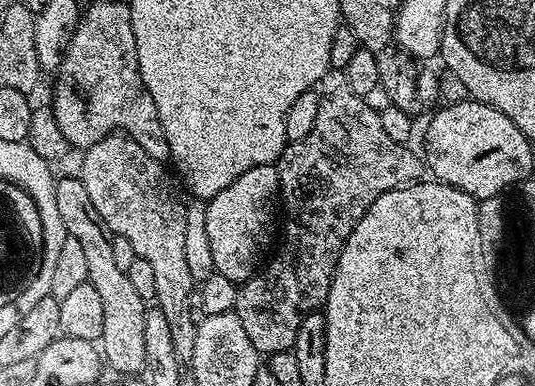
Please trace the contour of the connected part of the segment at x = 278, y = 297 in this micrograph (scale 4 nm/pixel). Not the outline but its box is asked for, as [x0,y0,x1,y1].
[235,70,425,354]

